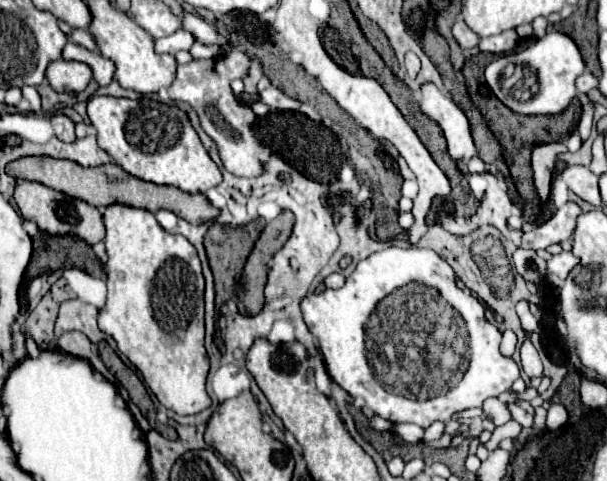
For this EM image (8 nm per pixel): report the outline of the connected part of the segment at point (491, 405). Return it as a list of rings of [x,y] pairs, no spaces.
[[[489,397],[485,403],[483,403],[483,413],[487,419],[491,419],[497,427],[499,425],[505,425],[507,421],[511,421],[511,413],[507,409],[507,403],[499,401],[497,397]]]

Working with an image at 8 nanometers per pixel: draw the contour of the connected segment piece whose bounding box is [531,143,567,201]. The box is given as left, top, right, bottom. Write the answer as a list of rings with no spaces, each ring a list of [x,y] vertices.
[[[547,143],[537,145],[533,149],[533,182],[541,201],[547,201],[549,187],[551,187],[551,175],[557,161],[557,155],[566,152],[567,148],[563,143]]]

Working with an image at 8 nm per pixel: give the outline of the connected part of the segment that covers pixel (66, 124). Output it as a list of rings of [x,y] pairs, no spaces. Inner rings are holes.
[[[53,115],[51,117],[51,125],[55,125],[55,127],[61,129],[61,135],[59,135],[61,141],[73,143],[77,139],[75,137],[75,123],[69,117],[65,117],[65,115]]]

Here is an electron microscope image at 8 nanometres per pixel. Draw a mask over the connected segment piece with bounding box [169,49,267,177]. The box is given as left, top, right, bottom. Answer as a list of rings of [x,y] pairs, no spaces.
[[[231,49],[223,57],[193,59],[187,65],[177,67],[177,77],[169,87],[173,101],[183,101],[193,107],[203,131],[217,143],[219,157],[225,169],[237,177],[259,177],[265,167],[265,145],[259,141],[255,127],[255,113],[237,101],[231,91],[233,79],[243,79],[249,73],[251,59],[239,49]]]

